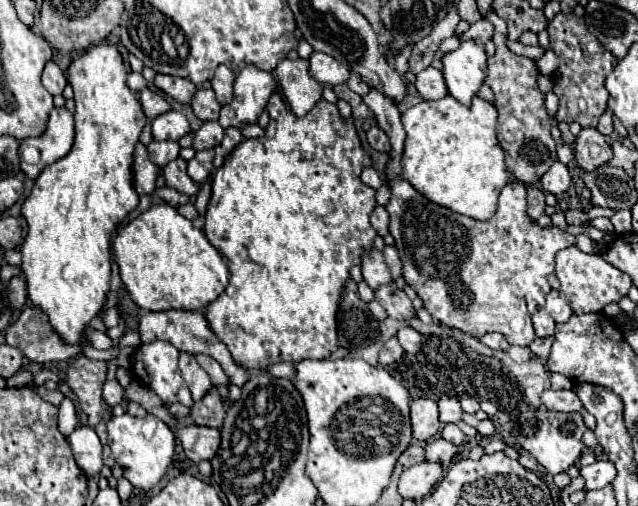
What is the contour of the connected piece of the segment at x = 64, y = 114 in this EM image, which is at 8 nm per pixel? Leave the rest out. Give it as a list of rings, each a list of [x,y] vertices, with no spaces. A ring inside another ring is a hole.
[[[53,108],[45,130],[35,138],[25,138],[19,142],[19,152],[23,152],[27,146],[35,146],[41,152],[41,160],[37,164],[29,164],[21,160],[21,170],[31,180],[37,180],[37,176],[45,166],[63,158],[71,150],[73,138],[75,138],[73,114],[67,108]]]

